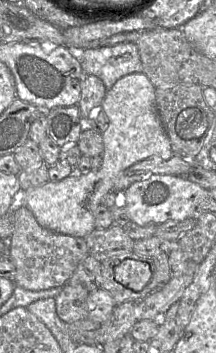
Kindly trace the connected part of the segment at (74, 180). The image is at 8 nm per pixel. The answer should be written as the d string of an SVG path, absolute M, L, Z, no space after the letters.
M143 72L120 78L107 91L101 104L107 117L107 128L102 133L104 151L100 169L79 176L68 176L58 182L48 181L42 186L21 192L17 201L32 212L42 227L85 238L95 228L95 210L105 194L115 191L114 183L120 173L145 159L156 157L168 160L174 155L157 111L155 90Z

